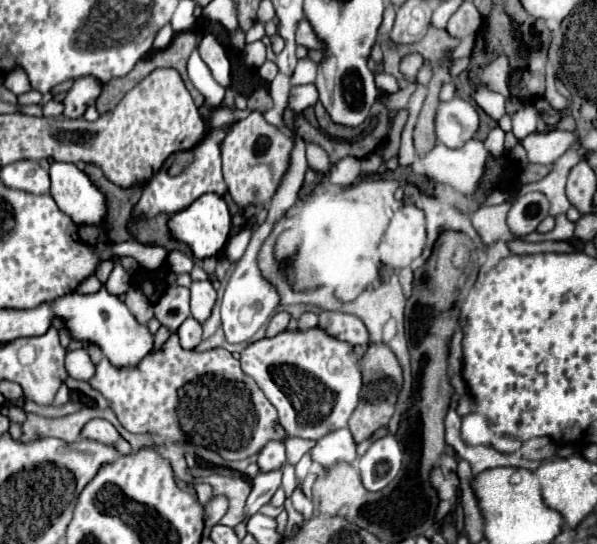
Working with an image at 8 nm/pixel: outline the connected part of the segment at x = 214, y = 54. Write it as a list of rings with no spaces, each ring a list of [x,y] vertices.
[[[201,40],[197,50],[217,82],[219,82],[219,76],[231,76],[231,66],[229,66],[225,48],[217,40]]]

